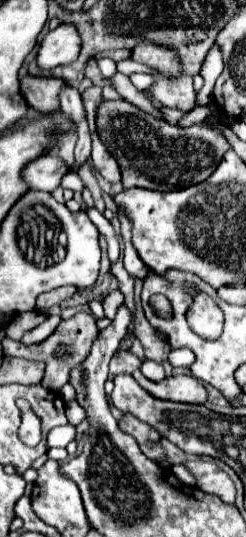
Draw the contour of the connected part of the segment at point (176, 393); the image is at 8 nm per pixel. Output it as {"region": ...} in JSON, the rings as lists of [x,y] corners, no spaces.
{"region":[[[139,370],[133,372],[133,378],[141,388],[145,388],[153,398],[159,400],[171,400],[171,402],[185,402],[185,404],[205,404],[207,402],[207,390],[201,380],[193,376],[169,376],[161,382],[147,380]]]}

